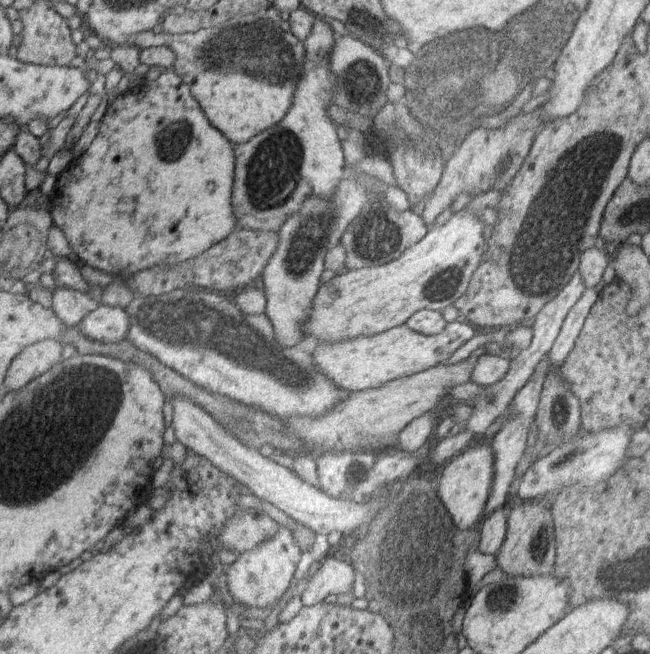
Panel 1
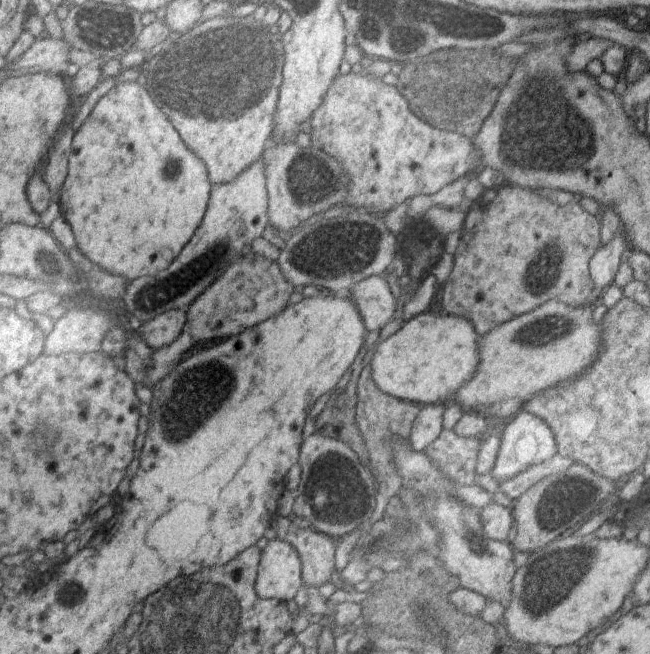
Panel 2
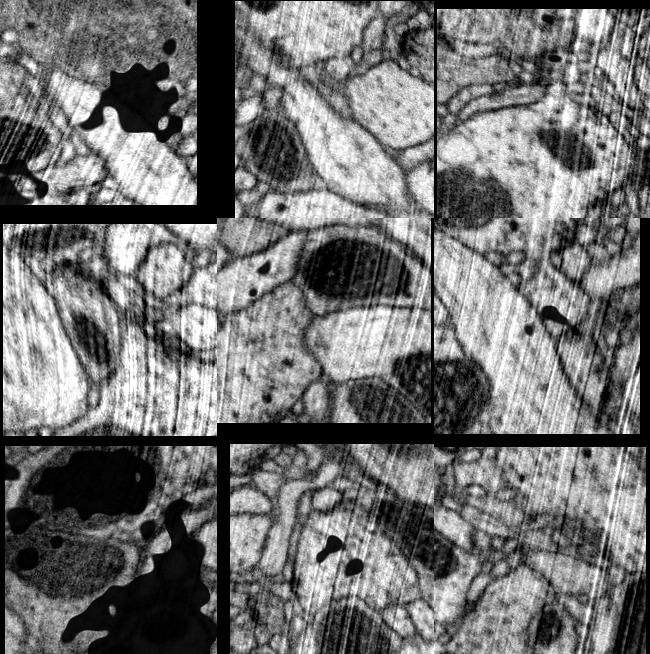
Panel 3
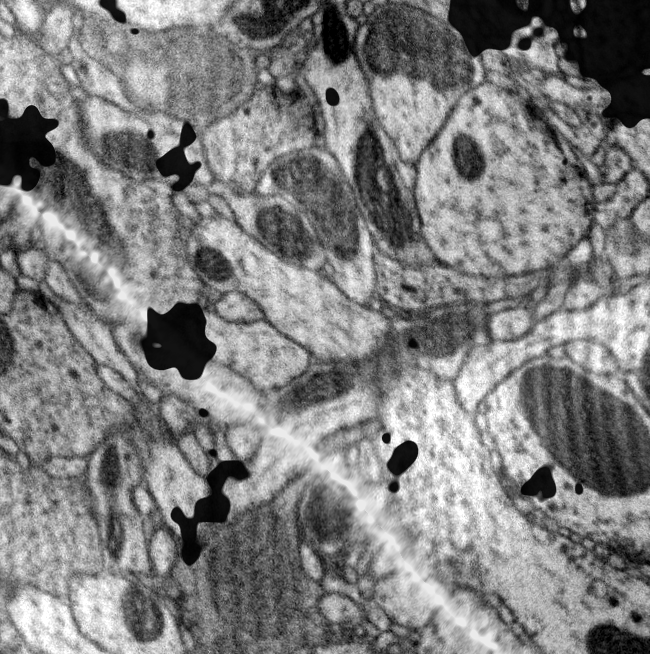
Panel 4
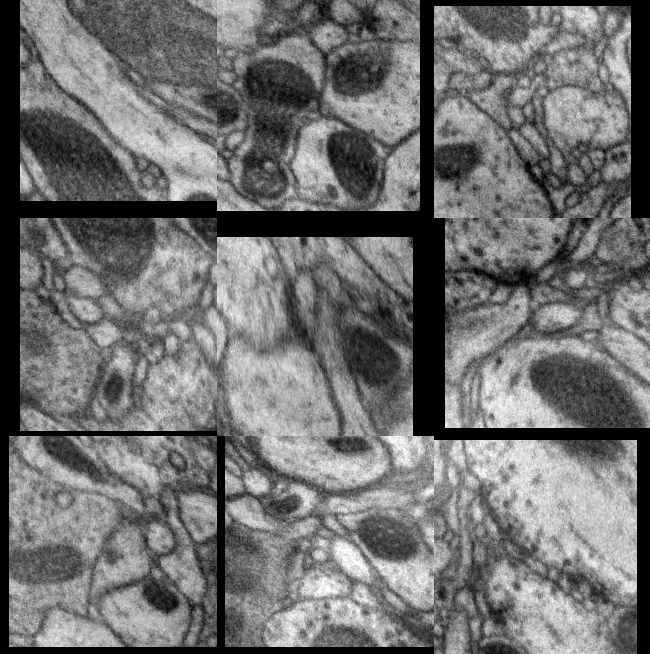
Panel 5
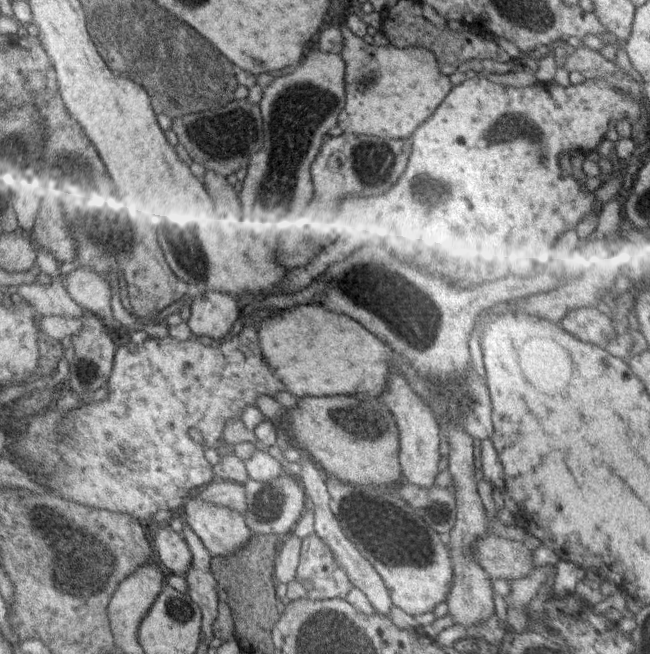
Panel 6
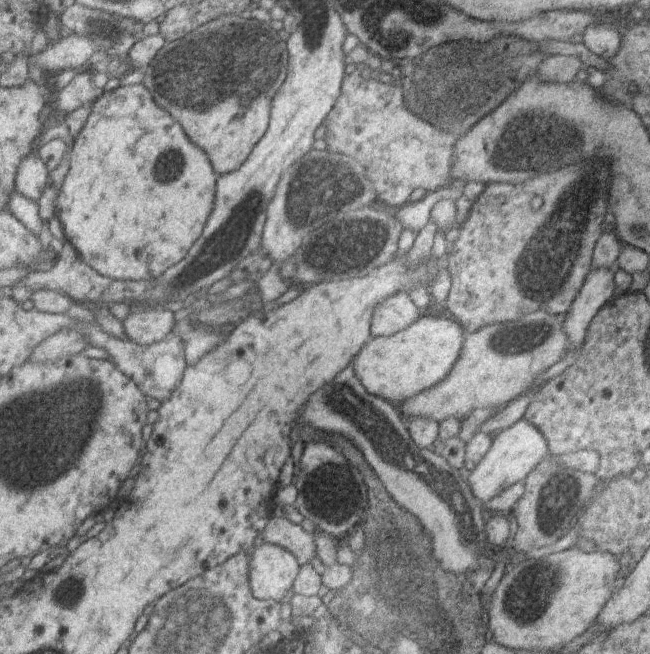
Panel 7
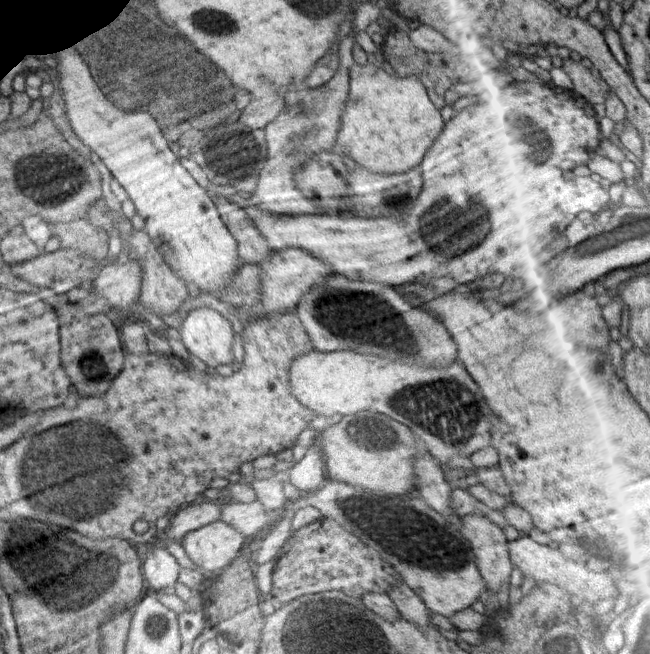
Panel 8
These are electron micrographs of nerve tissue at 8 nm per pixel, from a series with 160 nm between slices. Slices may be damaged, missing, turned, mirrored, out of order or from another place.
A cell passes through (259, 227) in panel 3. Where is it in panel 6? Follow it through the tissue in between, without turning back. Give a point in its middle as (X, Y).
(228, 202)

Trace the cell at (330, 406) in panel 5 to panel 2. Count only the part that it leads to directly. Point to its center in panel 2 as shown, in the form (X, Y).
(426, 362)

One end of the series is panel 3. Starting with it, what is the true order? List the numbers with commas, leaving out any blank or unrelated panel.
3, 8, 6, 5, 1, 4, 7, 2

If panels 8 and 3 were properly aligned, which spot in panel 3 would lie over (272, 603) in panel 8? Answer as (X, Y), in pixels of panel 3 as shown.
(299, 604)

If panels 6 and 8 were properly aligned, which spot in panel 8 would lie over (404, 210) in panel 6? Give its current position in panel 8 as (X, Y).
(428, 251)

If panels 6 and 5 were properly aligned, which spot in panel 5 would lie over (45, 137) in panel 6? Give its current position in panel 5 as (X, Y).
(41, 111)

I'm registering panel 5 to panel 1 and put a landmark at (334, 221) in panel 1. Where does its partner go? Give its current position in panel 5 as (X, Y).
(302, 184)

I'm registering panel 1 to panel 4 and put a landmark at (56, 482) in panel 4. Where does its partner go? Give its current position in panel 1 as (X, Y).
(612, 466)

